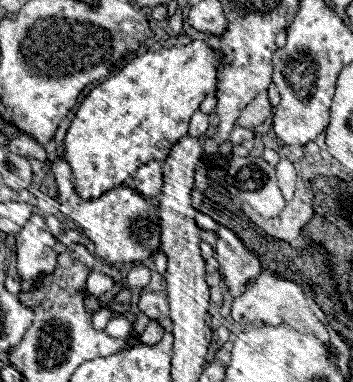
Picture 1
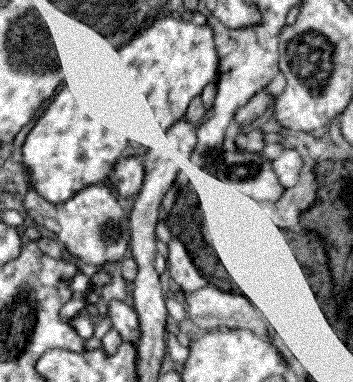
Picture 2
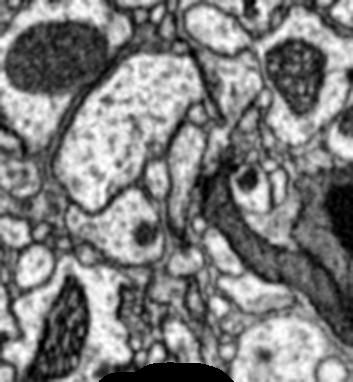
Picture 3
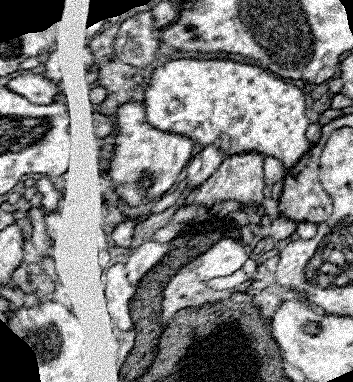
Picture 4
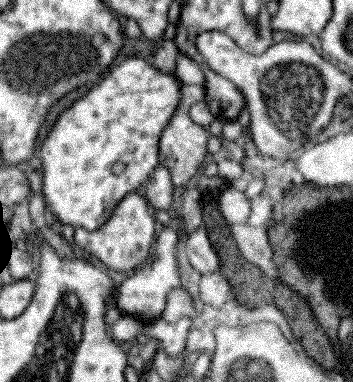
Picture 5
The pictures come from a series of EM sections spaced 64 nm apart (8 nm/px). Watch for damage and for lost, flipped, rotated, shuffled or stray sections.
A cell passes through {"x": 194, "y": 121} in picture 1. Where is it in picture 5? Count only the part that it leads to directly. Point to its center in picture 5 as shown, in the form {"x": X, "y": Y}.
{"x": 200, "y": 113}

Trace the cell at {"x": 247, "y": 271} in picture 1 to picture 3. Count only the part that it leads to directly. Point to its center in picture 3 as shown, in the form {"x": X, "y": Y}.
{"x": 217, "y": 245}

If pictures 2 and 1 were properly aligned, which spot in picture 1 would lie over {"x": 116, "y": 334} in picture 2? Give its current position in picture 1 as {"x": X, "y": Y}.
{"x": 155, "y": 335}

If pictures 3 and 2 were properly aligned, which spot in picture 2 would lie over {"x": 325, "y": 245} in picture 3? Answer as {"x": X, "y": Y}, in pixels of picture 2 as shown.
{"x": 326, "y": 233}

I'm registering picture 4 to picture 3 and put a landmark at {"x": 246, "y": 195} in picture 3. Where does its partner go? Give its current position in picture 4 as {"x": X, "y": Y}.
{"x": 215, "y": 262}

